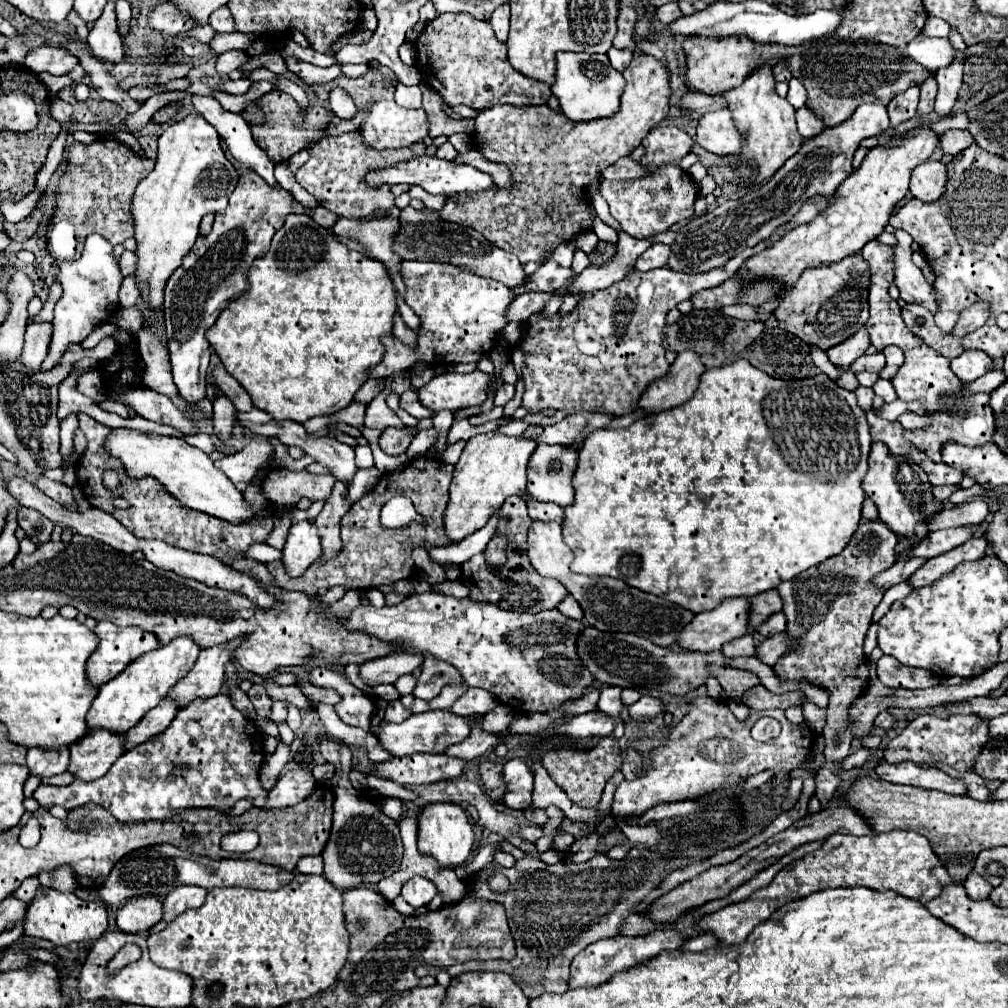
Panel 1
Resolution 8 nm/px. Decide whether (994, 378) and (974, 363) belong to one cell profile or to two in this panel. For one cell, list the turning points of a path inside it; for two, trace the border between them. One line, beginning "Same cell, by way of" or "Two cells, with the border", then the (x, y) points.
Two cells, with the border (961, 382), (971, 382), (976, 378), (981, 378), (982, 376), (984, 376), (984, 374), (987, 374), (988, 372), (990, 372), (990, 370), (994, 369)

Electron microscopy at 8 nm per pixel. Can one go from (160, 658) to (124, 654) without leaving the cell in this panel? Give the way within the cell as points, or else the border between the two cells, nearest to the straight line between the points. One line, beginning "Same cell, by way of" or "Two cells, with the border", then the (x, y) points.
Two cells, with the border (112, 679), (120, 674), (120, 672), (123, 672), (126, 666), (130, 665), (130, 662), (136, 661), (136, 658), (155, 650), (161, 645)

